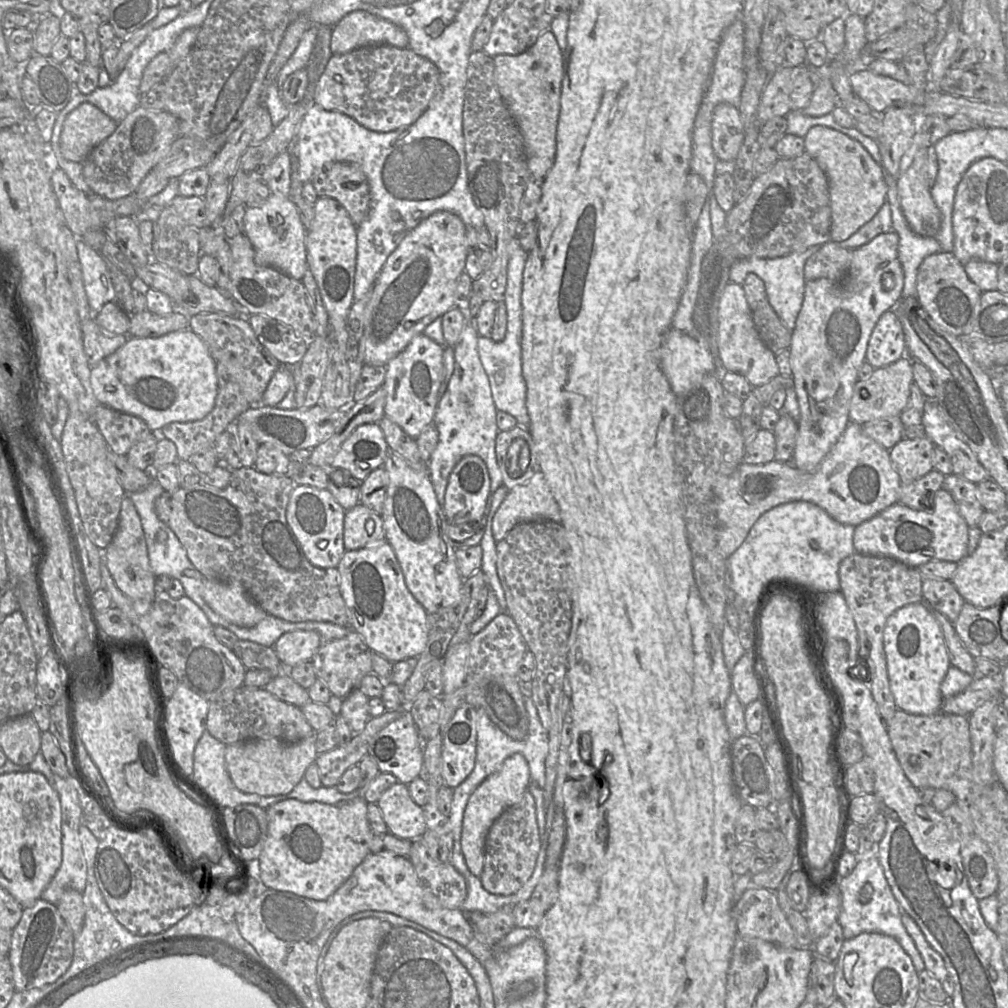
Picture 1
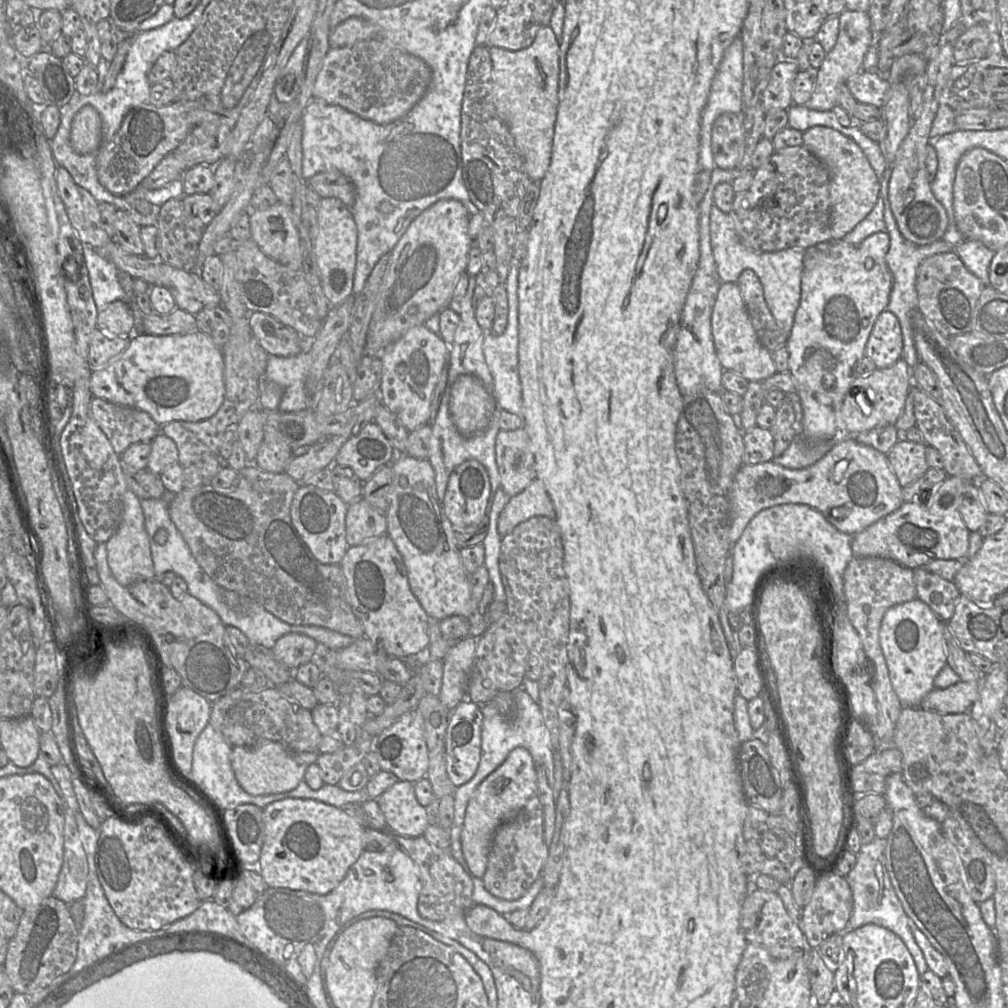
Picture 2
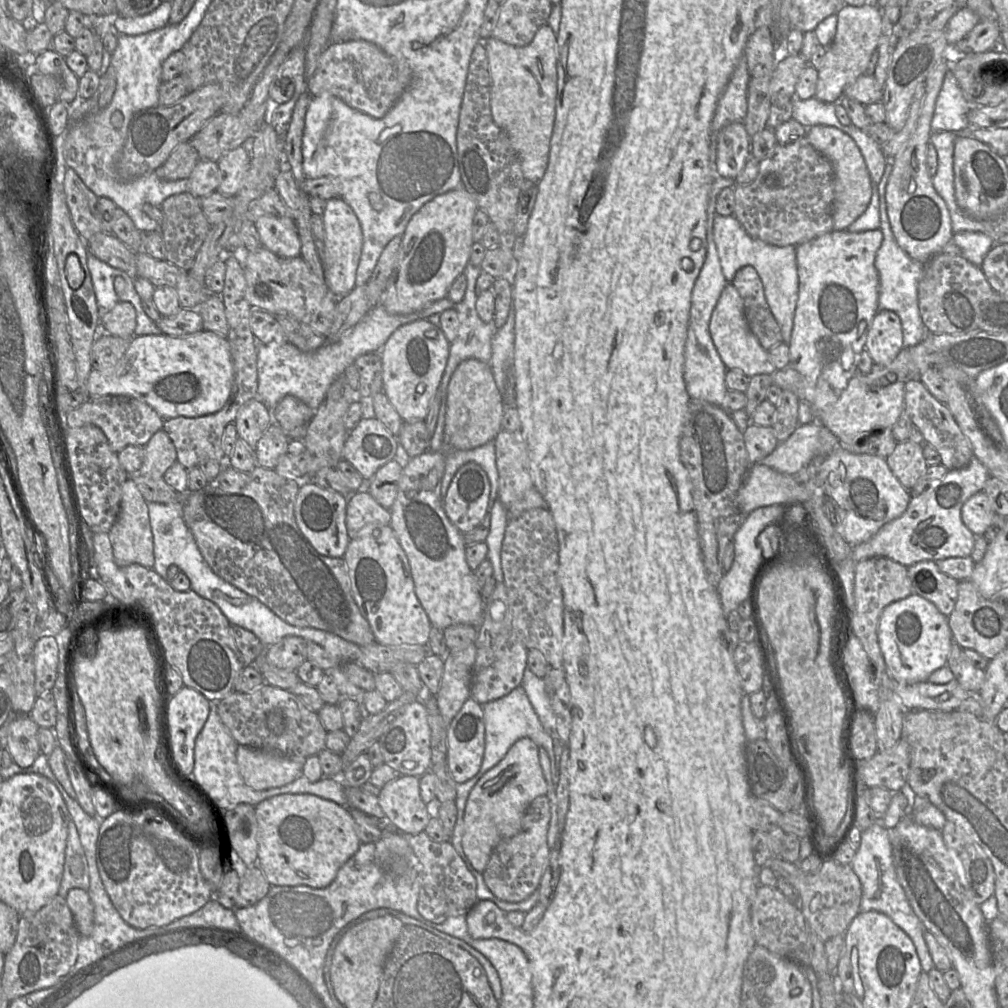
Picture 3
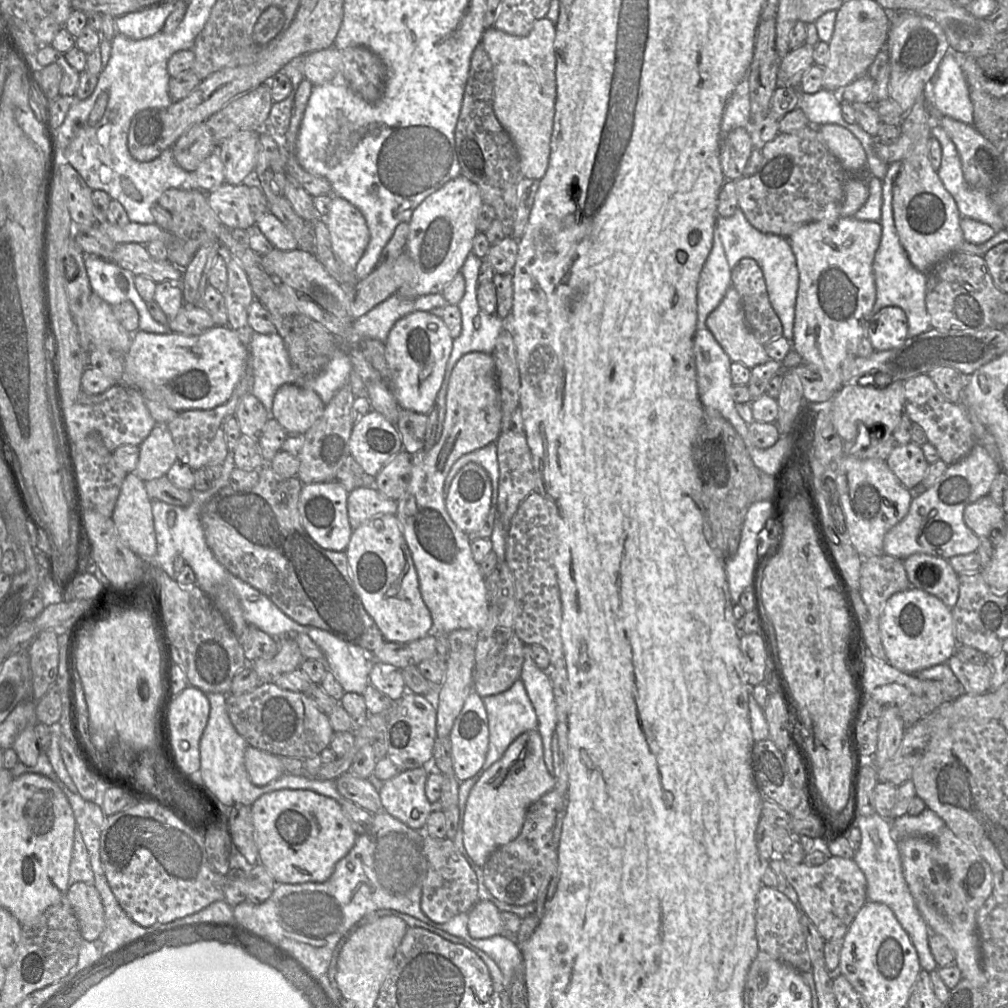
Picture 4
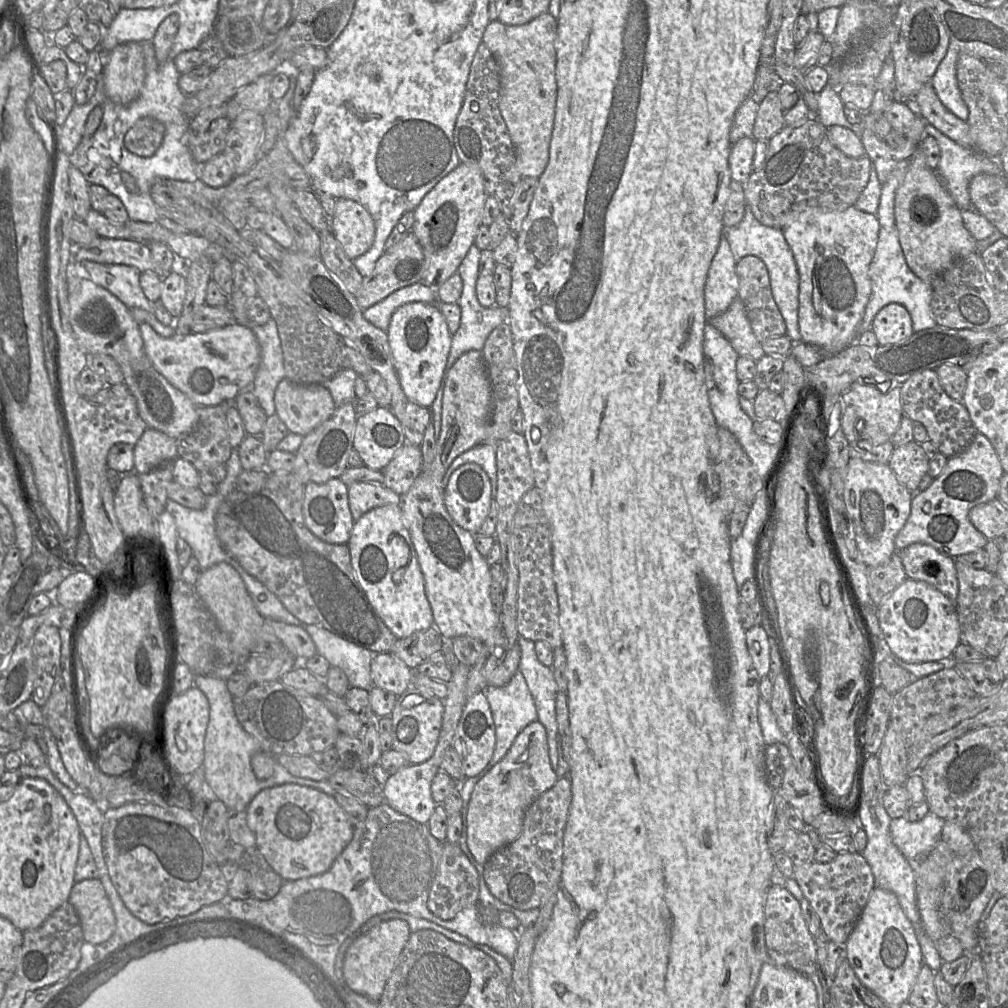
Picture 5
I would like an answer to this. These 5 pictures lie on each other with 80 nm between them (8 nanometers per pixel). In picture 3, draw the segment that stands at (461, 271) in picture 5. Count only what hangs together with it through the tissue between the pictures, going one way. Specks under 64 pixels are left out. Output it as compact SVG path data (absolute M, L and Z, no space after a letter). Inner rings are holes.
M468 263L463 274L467 278L467 287L465 291L464 298L457 303L454 308L457 311L459 317L459 328L458 335L454 341L450 344L449 357L447 364L438 387L438 392L441 395L441 404L438 413L438 420L436 423L436 428L434 434L431 438L430 447L428 451L443 452L443 438L444 438L444 427L445 427L445 417L446 417L446 398L447 398L447 388L450 378L457 368L457 366L466 359L477 359L484 363L490 363L492 356L492 338L495 333L493 324L484 322L477 314L476 311L476 282L481 273L480 266L474 266Z

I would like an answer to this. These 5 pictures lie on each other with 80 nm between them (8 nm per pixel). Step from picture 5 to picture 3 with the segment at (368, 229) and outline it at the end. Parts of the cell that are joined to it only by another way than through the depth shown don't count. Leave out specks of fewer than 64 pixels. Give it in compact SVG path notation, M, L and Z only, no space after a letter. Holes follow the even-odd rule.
M340 197L326 201L322 219L325 230L324 253L321 257L324 280L330 291L340 298L349 294L356 287L356 271L363 245L362 229L353 209Z

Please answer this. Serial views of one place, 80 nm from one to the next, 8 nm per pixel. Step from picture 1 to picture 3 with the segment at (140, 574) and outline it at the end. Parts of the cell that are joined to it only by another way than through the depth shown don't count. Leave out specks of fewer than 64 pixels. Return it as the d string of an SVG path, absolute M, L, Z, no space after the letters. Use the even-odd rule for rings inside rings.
M129 476L122 486L119 514L108 532L114 560L119 567L131 564L139 564L148 569L154 567L153 534L149 521L147 503L135 482Z

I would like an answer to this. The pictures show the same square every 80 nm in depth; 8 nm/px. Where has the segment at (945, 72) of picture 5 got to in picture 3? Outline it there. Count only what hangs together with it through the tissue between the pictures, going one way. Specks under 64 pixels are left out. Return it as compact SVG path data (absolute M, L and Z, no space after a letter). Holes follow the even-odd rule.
M949 69L936 100L932 132L954 132L970 127L968 112L972 105L966 100L958 82Z

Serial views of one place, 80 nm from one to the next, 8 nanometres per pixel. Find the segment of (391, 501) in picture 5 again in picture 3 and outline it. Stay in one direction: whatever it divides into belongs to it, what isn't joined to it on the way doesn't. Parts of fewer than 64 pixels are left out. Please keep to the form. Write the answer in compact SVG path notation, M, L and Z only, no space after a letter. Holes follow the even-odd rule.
M367 489L359 490L348 497L346 507L346 529L350 539L370 523L390 524L390 511L378 504Z

